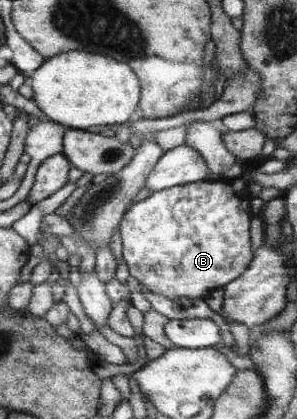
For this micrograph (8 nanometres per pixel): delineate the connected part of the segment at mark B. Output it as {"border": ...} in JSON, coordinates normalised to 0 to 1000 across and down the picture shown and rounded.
{"border":[[[781,425],[781,446],[744,432],[680,430],[519,456],[431,494],[401,527],[411,621],[468,683],[559,711],[684,711],[717,690],[811,661],[848,621],[842,587],[842,465],[815,425]]]}

